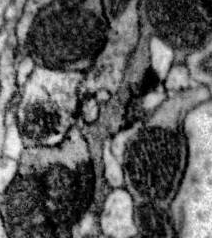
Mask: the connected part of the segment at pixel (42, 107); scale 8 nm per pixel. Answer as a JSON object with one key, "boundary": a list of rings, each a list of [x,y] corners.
{"boundary":[[[37,66],[21,88],[21,102],[17,106],[17,120],[27,146],[57,146],[63,142],[67,130],[77,122],[79,94],[77,88],[85,80],[83,72],[55,70]]]}

